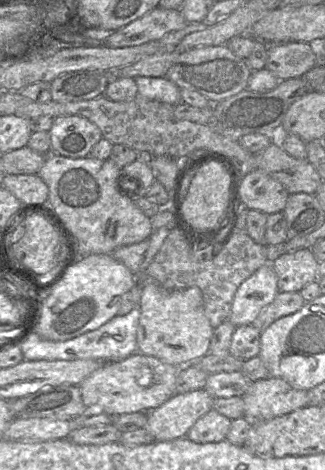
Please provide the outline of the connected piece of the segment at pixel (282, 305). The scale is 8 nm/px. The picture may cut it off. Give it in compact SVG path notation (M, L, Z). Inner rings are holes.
M280 292L264 307L251 323L259 332L265 331L274 321L299 311L305 303L300 292Z

